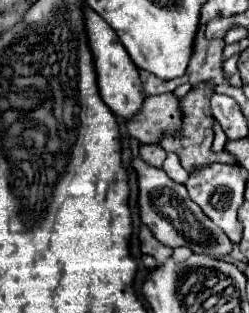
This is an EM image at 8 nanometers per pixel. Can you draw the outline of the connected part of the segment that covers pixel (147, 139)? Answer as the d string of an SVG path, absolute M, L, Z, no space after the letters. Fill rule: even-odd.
M173 94L147 96L141 110L131 120L127 120L129 136L143 144L157 144L165 132L175 132L179 126L179 100Z

